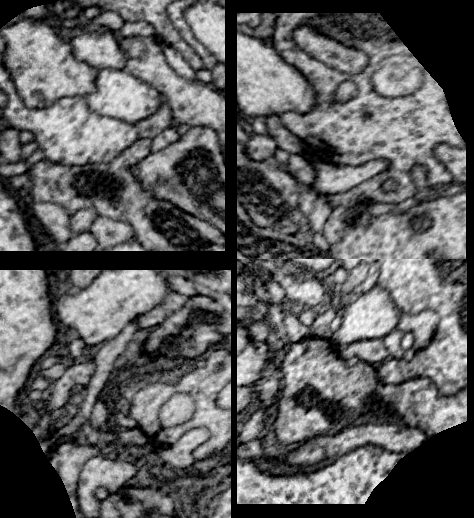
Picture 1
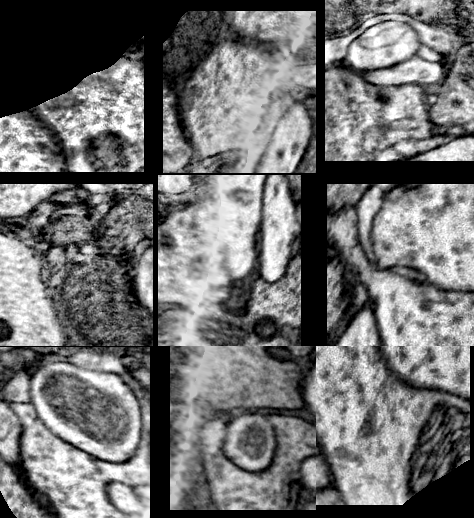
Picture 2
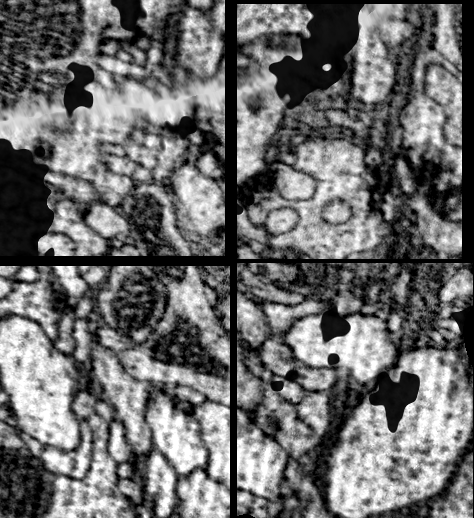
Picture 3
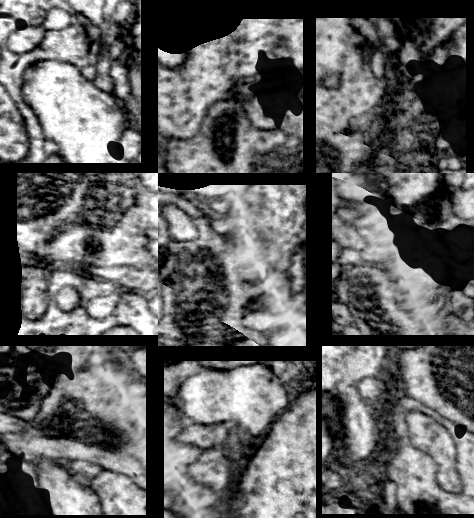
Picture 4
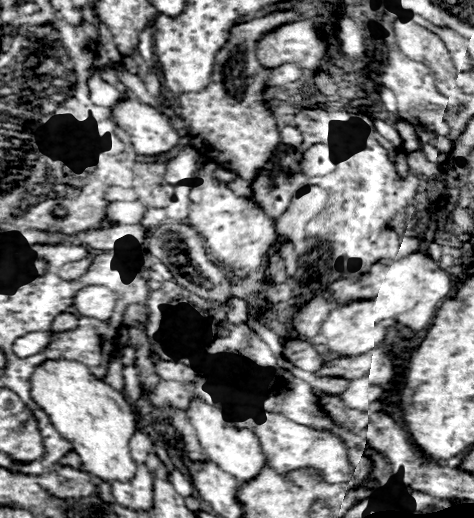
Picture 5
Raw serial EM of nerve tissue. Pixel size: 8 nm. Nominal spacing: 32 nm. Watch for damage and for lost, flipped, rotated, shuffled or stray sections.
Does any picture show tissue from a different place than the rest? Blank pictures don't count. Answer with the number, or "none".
2

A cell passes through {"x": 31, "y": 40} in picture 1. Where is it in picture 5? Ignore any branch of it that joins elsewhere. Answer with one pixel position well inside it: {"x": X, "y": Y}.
{"x": 294, "y": 506}

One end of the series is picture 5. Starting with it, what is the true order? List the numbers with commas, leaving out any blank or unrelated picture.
5, 4, 3, 1

